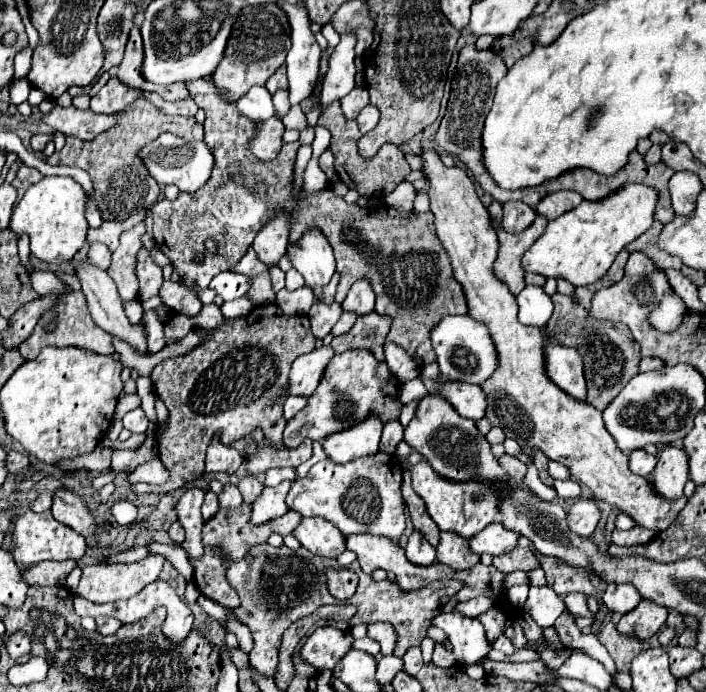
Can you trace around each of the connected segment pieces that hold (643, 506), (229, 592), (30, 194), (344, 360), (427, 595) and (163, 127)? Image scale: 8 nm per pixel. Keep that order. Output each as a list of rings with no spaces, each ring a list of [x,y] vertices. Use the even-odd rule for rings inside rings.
[[[423,148],[419,156],[423,162],[421,172],[429,180],[427,194],[431,200],[431,212],[435,214],[435,230],[451,258],[457,282],[465,286],[469,316],[489,326],[497,348],[499,368],[481,386],[483,392],[489,394],[489,422],[501,426],[505,436],[517,440],[521,448],[537,448],[549,460],[567,466],[571,476],[587,486],[597,500],[617,506],[637,524],[653,532],[667,530],[675,522],[679,510],[687,504],[687,498],[683,496],[677,502],[667,502],[665,498],[659,498],[655,490],[651,492],[647,478],[639,478],[627,470],[627,454],[619,450],[607,432],[601,412],[591,404],[571,398],[547,378],[543,366],[545,340],[541,330],[519,324],[515,296],[493,276],[499,242],[491,228],[491,216],[477,198],[473,182],[463,168],[447,168],[433,148]]]
[[[241,504],[239,508],[227,508],[227,510],[219,510],[211,520],[205,522],[203,526],[203,548],[205,548],[205,554],[199,558],[199,560],[191,560],[191,566],[193,566],[193,582],[197,584],[199,592],[211,600],[215,600],[217,604],[223,604],[227,608],[239,608],[241,606],[241,598],[237,594],[237,590],[227,582],[227,566],[225,566],[225,560],[243,560],[249,550],[257,544],[265,544],[269,534],[277,532],[281,536],[287,536],[295,530],[295,526],[301,522],[301,516],[295,514],[293,510],[289,510],[287,514],[275,518],[275,522],[265,522],[263,526],[251,526],[247,522],[247,518],[251,516],[251,506],[249,504]]]
[[[47,176],[41,182],[27,188],[23,198],[13,210],[9,228],[15,236],[27,234],[31,244],[31,254],[47,264],[61,264],[71,260],[87,240],[87,220],[85,220],[85,192],[83,188],[67,176]]]
[[[349,350],[343,354],[335,354],[333,360],[327,364],[323,380],[319,382],[317,390],[307,400],[307,406],[287,422],[283,432],[283,444],[287,448],[295,448],[305,438],[321,442],[325,436],[345,430],[355,422],[361,422],[363,418],[367,418],[367,412],[379,414],[383,422],[393,420],[399,416],[403,408],[395,400],[397,392],[399,392],[397,378],[391,374],[387,364],[377,362],[369,350]],[[339,402],[349,402],[349,404],[339,404]]]
[[[357,561],[352,563],[349,568],[355,570],[359,578],[357,594],[344,602],[344,604],[357,606],[357,614],[349,620],[349,624],[355,626],[359,622],[365,622],[365,624],[389,622],[395,628],[395,634],[397,634],[397,644],[395,644],[395,650],[393,650],[393,656],[397,656],[397,658],[401,658],[407,652],[407,648],[421,644],[421,640],[427,636],[427,630],[431,628],[433,618],[441,610],[441,600],[449,598],[449,596],[453,596],[461,590],[461,582],[447,580],[447,582],[431,582],[429,586],[423,586],[415,592],[405,594],[405,592],[399,590],[399,586],[395,582],[389,582],[389,580],[375,582],[372,576],[367,576],[363,572]]]
[[[137,98],[123,110],[115,126],[99,134],[95,140],[83,142],[79,138],[67,136],[63,150],[49,156],[47,164],[77,166],[89,172],[95,184],[95,204],[103,212],[103,220],[121,222],[139,210],[149,210],[161,194],[159,184],[153,180],[143,160],[139,158],[139,150],[151,140],[155,140],[161,132],[171,132],[185,140],[203,140],[203,126],[197,124],[195,118],[167,116],[159,108],[155,108],[147,98]]]

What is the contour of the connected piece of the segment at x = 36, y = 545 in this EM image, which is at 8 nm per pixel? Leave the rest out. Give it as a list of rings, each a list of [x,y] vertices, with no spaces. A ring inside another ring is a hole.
[[[51,510],[35,514],[35,512],[25,512],[19,514],[17,520],[13,522],[13,548],[11,548],[11,556],[17,564],[17,568],[23,572],[43,560],[79,560],[83,558],[87,544],[83,542],[83,536],[75,534],[69,526],[63,526],[59,522],[55,522],[55,518],[51,516]]]

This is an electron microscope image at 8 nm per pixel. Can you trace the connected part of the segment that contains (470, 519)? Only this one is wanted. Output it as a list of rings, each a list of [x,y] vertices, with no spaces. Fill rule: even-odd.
[[[427,460],[417,462],[411,468],[413,476],[413,490],[423,498],[427,514],[437,524],[439,530],[455,532],[463,538],[471,538],[477,532],[481,532],[487,524],[491,524],[497,516],[497,502],[501,498],[501,492],[495,486],[487,486],[483,482],[449,482],[441,480]]]

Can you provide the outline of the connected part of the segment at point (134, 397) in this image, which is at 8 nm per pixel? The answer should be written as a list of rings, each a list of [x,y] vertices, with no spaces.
[[[136,393],[120,397],[117,406],[115,408],[113,420],[120,419],[122,421],[123,416],[127,412],[140,406],[141,406],[141,399]]]

